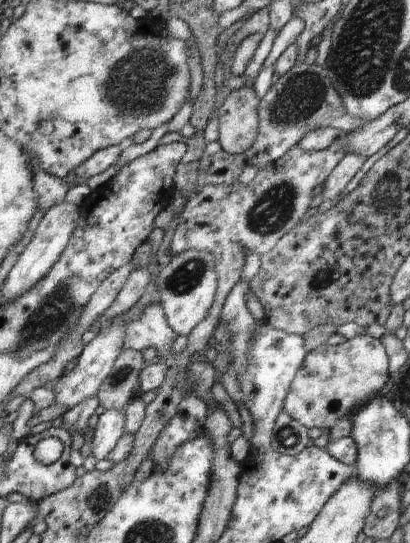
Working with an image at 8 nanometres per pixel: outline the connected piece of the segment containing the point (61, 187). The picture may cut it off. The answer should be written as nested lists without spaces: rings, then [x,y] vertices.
[[[35,168],[35,190],[39,192],[41,208],[45,208],[47,212],[65,202],[69,188],[73,188],[71,178],[63,180],[55,174],[45,172],[43,168]]]

